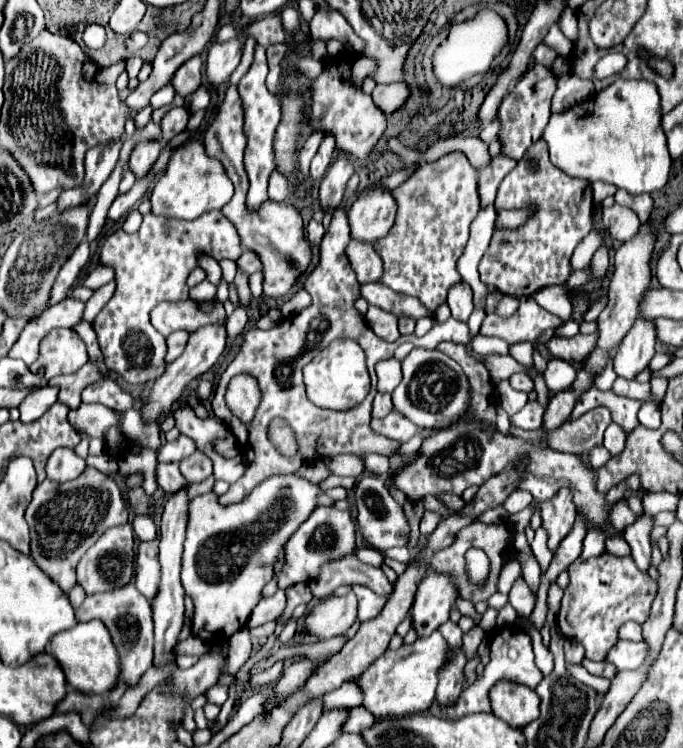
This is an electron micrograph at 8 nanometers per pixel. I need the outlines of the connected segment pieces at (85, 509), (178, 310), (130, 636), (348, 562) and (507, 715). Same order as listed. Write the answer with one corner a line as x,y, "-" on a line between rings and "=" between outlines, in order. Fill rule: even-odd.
86,468
76,480
54,484
52,480
46,478
42,484
38,484
34,488
32,502
26,508
26,522
32,534
32,542
30,542
32,558
44,572
48,572
48,576
52,576
52,580
56,580
56,584
60,584
60,588
64,588
64,592
68,592
76,584
76,566
84,556
84,552
106,532
106,528
128,522
128,506
120,486
112,476
102,474
96,468
=
191,300
179,302
160,302
152,310
152,326
162,334
170,336
176,330
184,330
188,334
196,332
208,324
226,324
226,312
220,302
216,302
214,312
204,314
196,308
196,302
=
126,584
112,592
92,594
86,596
82,606
76,610
78,620
92,620
98,618
110,630
112,642
120,652
120,682
128,682
134,686
140,676
152,666
152,646
154,646
154,624
152,624
152,606
150,602
138,592
134,584
=
354,552
324,564
316,580
310,582
310,590
316,600
322,600
326,596
332,596
334,590
342,584
362,584
384,596
390,596
392,592
392,584
384,576
382,568
374,568
360,562
=
502,680
490,692
492,712
508,726
522,730
540,716
540,696
524,684
512,684

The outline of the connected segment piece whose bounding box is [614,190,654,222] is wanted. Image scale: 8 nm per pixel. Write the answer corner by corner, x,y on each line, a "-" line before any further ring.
618,190
614,196
616,196
616,200
626,200
626,206
632,208
638,216
642,216
642,222
646,222
650,218
650,212
652,212
652,206
654,206
650,194
632,196
632,194
624,192
624,190

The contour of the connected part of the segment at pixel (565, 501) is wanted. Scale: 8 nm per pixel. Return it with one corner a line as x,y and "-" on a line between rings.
560,490
556,498
542,502
542,526
548,532
548,548
552,552
556,552
556,548
560,546
560,542
566,538
566,534
572,530
574,526
574,518
576,518
576,504
572,502
572,494

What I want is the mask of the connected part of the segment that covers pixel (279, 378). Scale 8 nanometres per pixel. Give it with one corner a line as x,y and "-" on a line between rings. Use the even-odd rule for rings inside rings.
338,208
338,210
334,210
328,232
322,238
320,262
308,274
308,278
304,282
304,290
312,296
310,306
304,308
300,314
288,318
288,320
284,318
276,328
270,328
270,330
252,328
252,330
248,330
244,334
244,344
242,344
238,356
234,358
234,362
226,368
226,372
220,378
220,384
218,384
214,400
212,400
212,412
214,412
216,418
220,418
222,422
226,422
230,426
232,434
238,440
240,452
248,460
248,468
246,468
244,476
240,476
240,480
236,480
226,494
218,496
218,502
222,506
244,500
262,480
266,480
270,476
276,476
276,474
292,474
304,462
316,460
318,456
322,456
322,458
336,456
336,454
358,454
358,456
362,456
362,454
368,454
368,452
388,456
390,452
394,452
400,446
398,442
394,442
390,438
378,436
370,428
370,420
372,420
370,410
372,410
372,400
376,396
376,376
372,380
372,388
370,388
368,396
360,404
356,404
354,408
348,408
348,410
318,408
306,396
300,364
308,364
314,358
316,352
324,350
330,344
330,340
350,338
350,340
358,342
362,346
362,350
366,352
366,364
368,364
368,372
372,376
376,362
392,358
394,350
402,342
408,342
408,340
414,342
414,338
416,338
414,334
410,334
410,336
400,336
392,344
384,342
382,338
378,338
368,328
366,320
356,312
354,302
360,298
360,284
358,284
358,280
352,272
352,266
348,264
348,258
344,256
344,248
348,246
348,240
350,240
348,216
346,216
344,210
-
236,374
248,374
248,376
256,378
258,386
260,386
260,406
256,408
254,420
244,426
246,434
242,434
242,428
240,428
236,416
228,410
226,400
224,400
226,388
-
276,416
280,416
294,430
294,436
296,436
296,442
298,442
298,452
292,458
282,456
276,450
276,446
268,440
268,424

